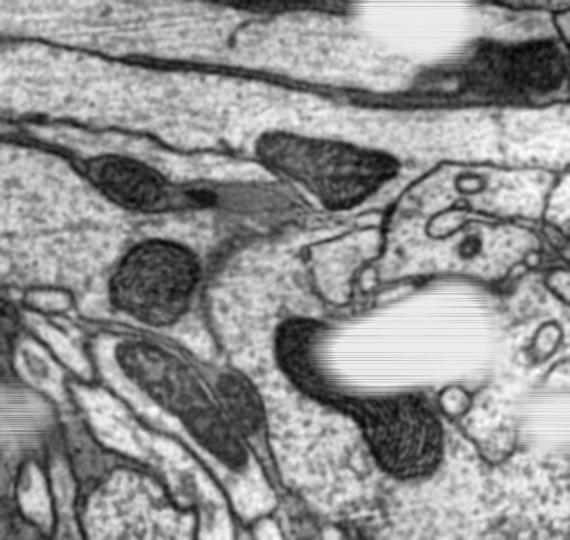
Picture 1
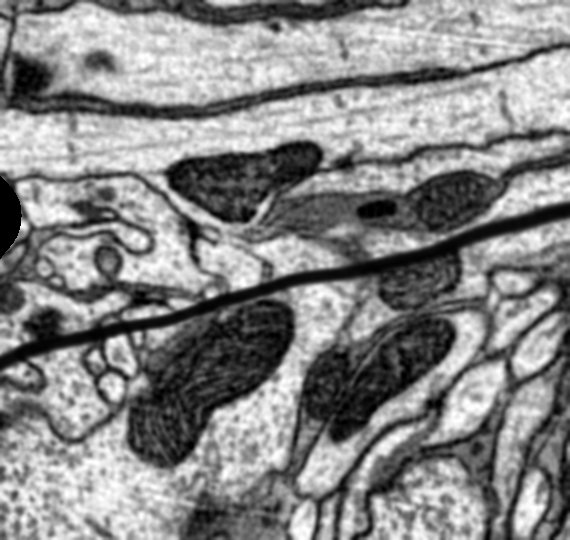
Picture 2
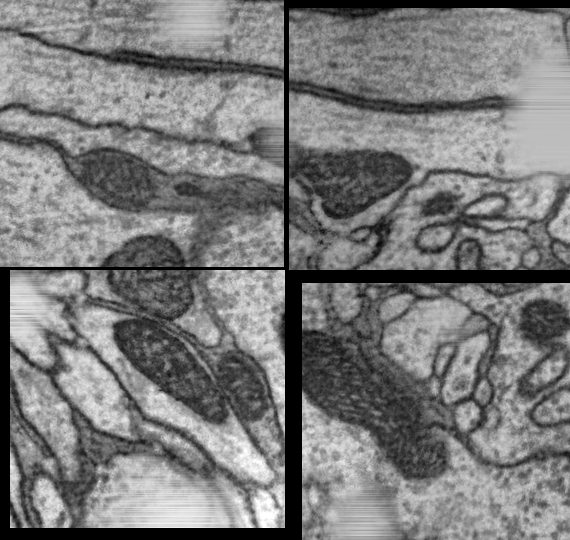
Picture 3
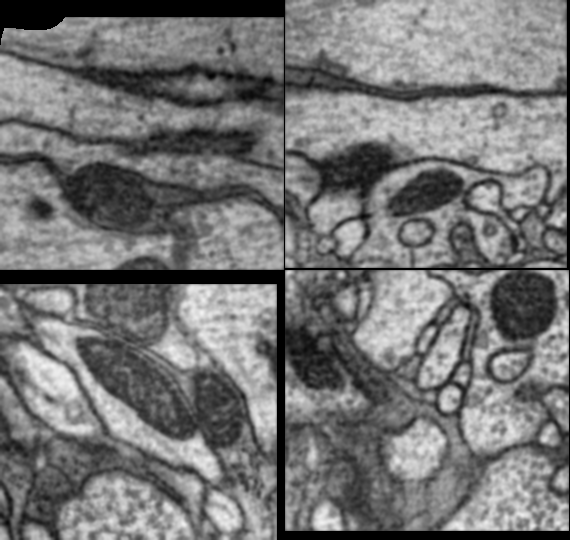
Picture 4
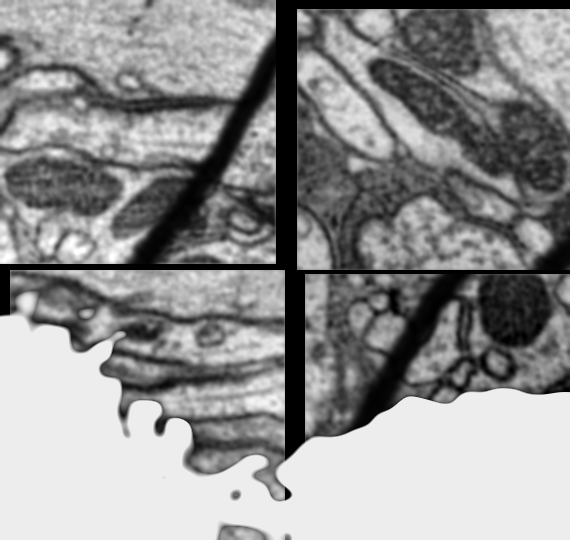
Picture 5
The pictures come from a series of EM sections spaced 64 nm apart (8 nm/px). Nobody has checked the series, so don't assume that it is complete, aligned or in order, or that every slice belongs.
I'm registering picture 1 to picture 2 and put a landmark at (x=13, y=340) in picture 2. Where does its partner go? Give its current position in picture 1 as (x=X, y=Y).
(x=561, y=322)

